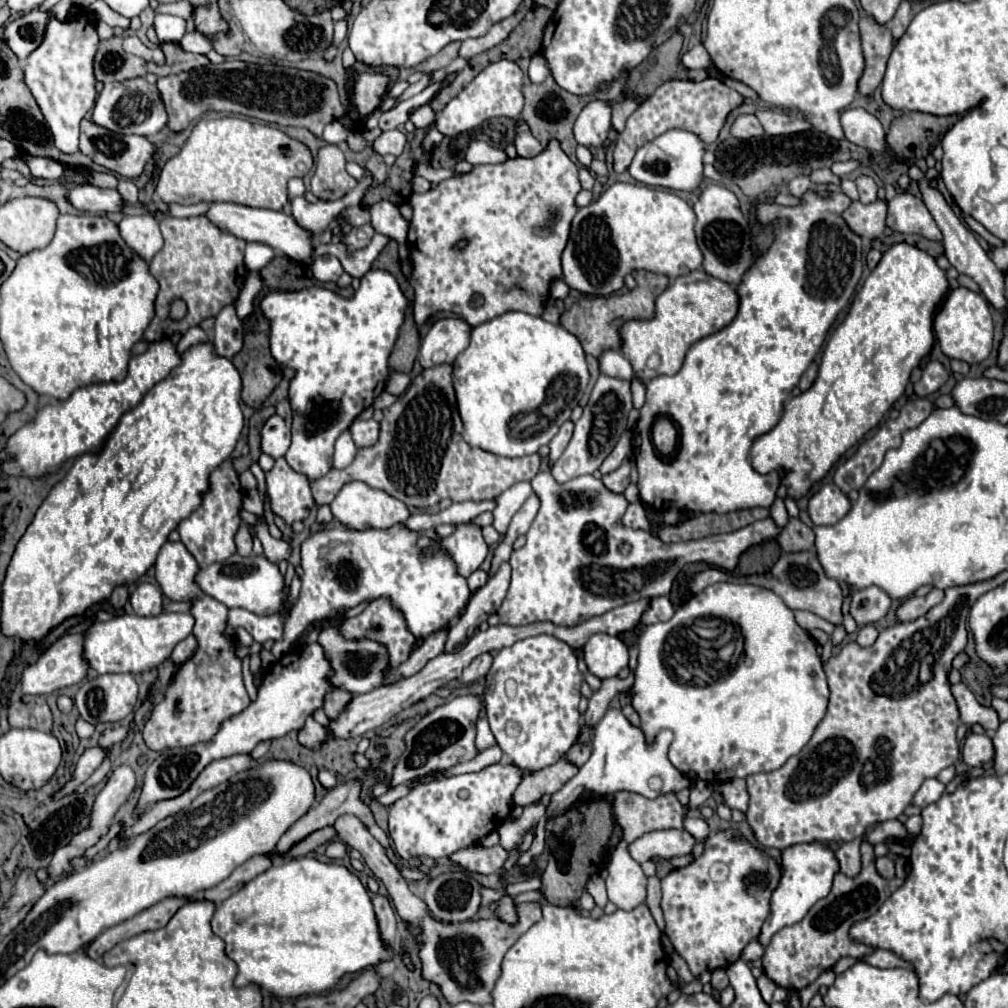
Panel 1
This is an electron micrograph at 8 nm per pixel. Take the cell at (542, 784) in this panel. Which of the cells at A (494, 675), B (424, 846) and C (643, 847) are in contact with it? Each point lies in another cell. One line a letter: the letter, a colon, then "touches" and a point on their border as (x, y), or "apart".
A: touches (543, 767)
B: touches (516, 787)
C: apart

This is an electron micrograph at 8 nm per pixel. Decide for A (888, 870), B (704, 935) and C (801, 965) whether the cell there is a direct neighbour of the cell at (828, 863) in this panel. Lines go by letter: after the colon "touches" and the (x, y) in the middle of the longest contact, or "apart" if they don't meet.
A: apart
B: touches (770, 898)
C: touches (806, 914)

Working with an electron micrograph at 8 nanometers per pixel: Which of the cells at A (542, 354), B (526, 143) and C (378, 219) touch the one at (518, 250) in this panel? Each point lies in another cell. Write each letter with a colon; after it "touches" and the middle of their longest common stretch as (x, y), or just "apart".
A: touches (508, 311)
B: touches (530, 156)
C: touches (407, 232)

